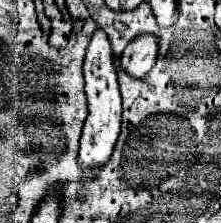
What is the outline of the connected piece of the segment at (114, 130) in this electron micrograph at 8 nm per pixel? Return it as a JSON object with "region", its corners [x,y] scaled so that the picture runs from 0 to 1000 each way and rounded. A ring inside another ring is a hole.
{"region":[[[443,130],[389,220],[389,265],[380,265],[380,354],[389,354],[389,453],[398,453],[398,525],[380,543],[371,614],[362,614],[362,686],[353,686],[353,731],[371,767],[443,767],[489,731],[525,623],[543,605],[543,507],[552,507],[552,444],[534,408],[534,363],[525,363],[525,300],[516,300],[516,247],[498,220],[498,184],[462,130]]]}

